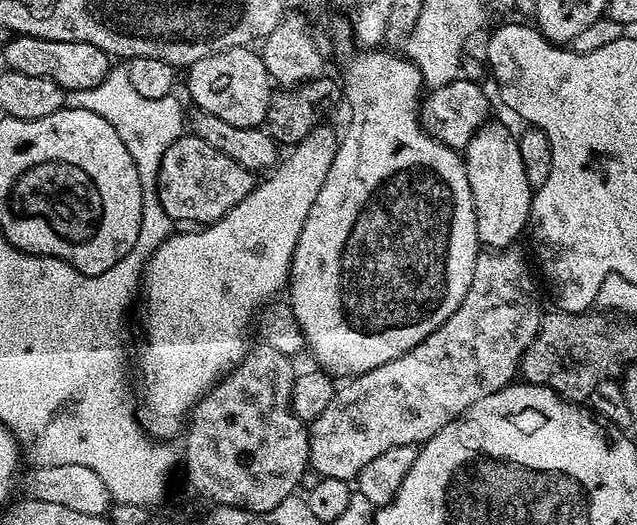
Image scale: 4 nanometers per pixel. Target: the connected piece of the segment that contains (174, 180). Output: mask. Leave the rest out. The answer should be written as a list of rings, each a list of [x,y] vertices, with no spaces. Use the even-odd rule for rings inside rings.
[[[185,136],[166,148],[162,168],[156,174],[156,191],[162,208],[166,208],[166,216],[170,216],[173,223],[207,224],[217,222],[230,208],[246,200],[254,185],[252,178],[253,171],[242,168],[242,164],[230,160],[230,156],[218,152],[218,148],[210,148],[206,140]]]

